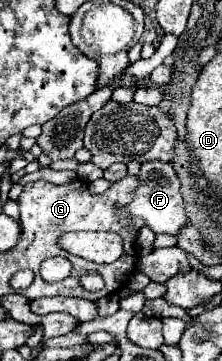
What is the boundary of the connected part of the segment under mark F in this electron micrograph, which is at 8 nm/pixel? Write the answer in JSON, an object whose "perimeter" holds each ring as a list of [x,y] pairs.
{"perimeter":[[[148,161],[142,165],[138,177],[142,179],[142,185],[134,189],[134,201],[128,205],[130,215],[142,219],[144,225],[148,225],[154,233],[176,235],[178,229],[186,225],[186,213],[184,213],[184,201],[180,195],[180,181],[172,163]]]}

